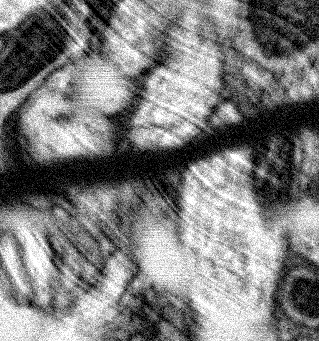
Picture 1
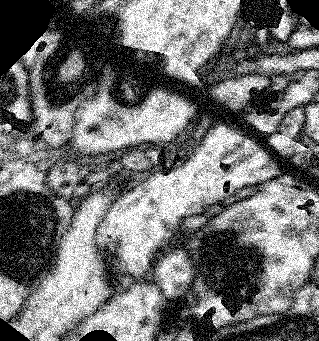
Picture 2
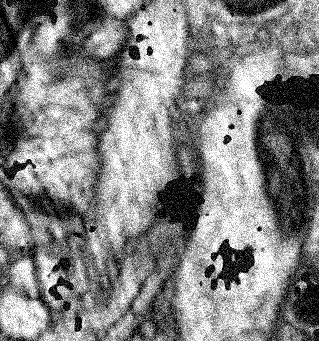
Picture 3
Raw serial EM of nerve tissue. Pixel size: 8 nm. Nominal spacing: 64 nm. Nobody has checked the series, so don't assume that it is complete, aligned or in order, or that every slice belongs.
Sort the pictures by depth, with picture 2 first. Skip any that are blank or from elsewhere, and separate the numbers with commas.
2, 3, 1

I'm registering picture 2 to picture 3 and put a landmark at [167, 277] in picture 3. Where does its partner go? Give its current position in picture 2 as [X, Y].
[215, 63]

